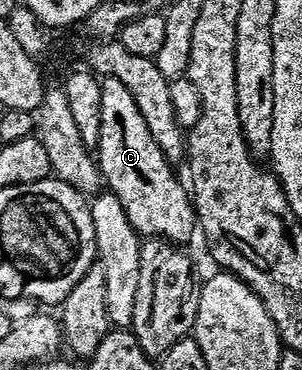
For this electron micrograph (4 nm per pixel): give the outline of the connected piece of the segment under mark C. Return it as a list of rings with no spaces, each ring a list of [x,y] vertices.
[[[104,78],[101,82],[101,133],[97,162],[104,184],[109,188],[110,194],[115,195],[117,201],[121,201],[125,217],[129,217],[129,225],[133,225],[140,237],[167,239],[170,243],[183,245],[191,234],[196,234],[195,204],[184,180],[182,183],[175,176],[176,168],[167,160],[157,141],[153,141],[153,133],[149,133],[149,125],[145,125],[145,117],[141,117],[141,109],[137,109],[133,93],[129,93],[129,89],[125,89],[125,85],[121,85],[121,81],[116,79]]]

